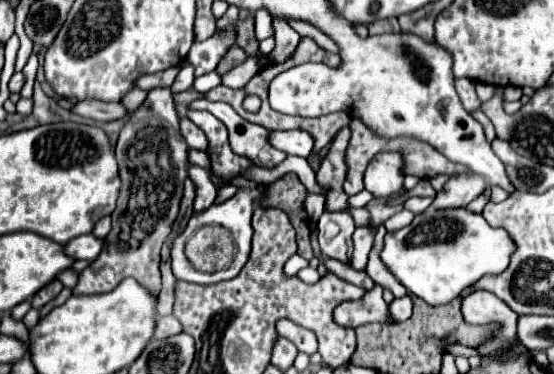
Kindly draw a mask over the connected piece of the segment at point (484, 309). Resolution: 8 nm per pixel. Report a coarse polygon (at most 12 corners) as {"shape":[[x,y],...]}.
{"shape":[[492,292],[462,300],[468,324],[498,322],[498,332],[478,346],[496,352],[516,338],[518,316]]}

